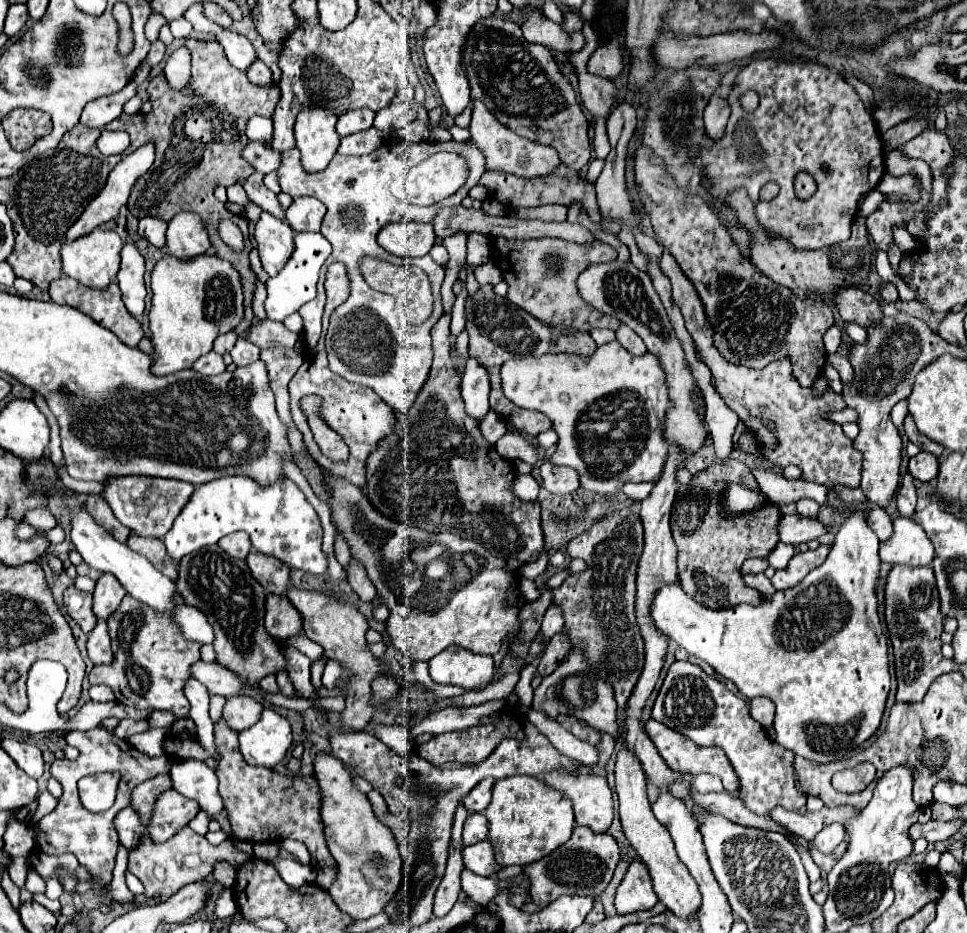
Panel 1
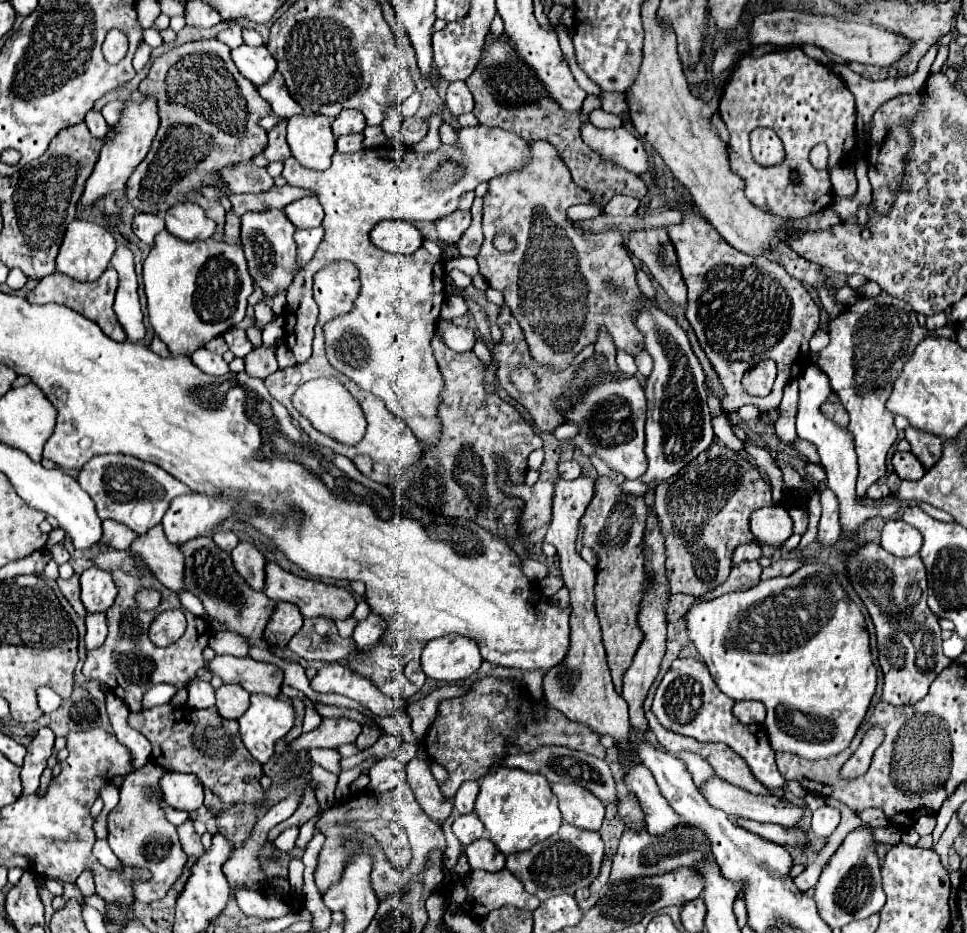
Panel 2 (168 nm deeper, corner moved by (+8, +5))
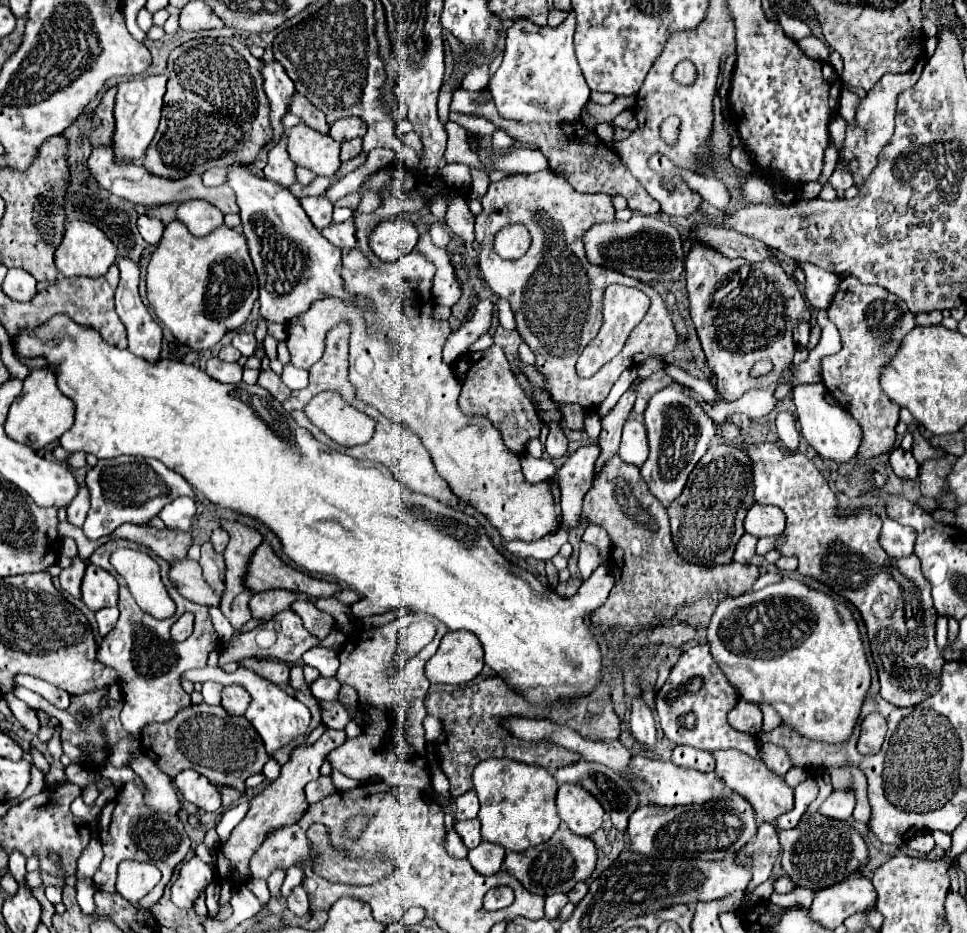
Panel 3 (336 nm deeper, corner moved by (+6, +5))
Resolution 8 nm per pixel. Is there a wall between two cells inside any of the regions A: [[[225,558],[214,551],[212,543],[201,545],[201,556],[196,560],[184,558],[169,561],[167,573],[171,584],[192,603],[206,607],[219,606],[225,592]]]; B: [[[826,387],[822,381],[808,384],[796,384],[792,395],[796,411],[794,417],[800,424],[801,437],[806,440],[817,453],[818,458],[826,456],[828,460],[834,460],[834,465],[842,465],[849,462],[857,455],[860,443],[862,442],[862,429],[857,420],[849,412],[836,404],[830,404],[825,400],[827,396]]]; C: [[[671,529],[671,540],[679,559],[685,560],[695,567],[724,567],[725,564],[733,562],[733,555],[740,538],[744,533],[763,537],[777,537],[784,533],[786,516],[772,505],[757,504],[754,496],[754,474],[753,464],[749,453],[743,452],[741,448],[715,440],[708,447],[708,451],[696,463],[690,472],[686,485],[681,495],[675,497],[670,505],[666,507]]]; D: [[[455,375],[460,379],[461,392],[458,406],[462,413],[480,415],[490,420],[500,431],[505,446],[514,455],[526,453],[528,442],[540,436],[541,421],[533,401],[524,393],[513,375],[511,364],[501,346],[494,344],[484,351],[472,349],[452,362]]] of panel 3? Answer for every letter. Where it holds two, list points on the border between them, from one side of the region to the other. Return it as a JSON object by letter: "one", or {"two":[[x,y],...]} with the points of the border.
{"A":{"two":[[197,562],[202,570],[203,580],[220,597]]},"B":"one","C":{"two":[[756,503],[745,513],[743,518],[742,525],[745,532]]},"D":"one"}

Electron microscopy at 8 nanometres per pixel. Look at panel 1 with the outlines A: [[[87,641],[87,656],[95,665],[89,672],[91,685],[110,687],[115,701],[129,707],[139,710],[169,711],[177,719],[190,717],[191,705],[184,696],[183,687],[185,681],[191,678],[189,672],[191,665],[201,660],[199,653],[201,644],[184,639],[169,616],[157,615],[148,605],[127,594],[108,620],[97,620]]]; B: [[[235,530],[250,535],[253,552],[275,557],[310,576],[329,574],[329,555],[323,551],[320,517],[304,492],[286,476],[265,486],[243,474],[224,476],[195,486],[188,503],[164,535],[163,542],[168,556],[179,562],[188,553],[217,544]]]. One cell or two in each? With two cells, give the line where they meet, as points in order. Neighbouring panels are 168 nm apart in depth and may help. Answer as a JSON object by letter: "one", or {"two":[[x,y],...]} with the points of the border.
{"A":{"two":[[107,620],[106,628],[110,637],[112,659],[108,663],[95,666]]},"B":"one"}

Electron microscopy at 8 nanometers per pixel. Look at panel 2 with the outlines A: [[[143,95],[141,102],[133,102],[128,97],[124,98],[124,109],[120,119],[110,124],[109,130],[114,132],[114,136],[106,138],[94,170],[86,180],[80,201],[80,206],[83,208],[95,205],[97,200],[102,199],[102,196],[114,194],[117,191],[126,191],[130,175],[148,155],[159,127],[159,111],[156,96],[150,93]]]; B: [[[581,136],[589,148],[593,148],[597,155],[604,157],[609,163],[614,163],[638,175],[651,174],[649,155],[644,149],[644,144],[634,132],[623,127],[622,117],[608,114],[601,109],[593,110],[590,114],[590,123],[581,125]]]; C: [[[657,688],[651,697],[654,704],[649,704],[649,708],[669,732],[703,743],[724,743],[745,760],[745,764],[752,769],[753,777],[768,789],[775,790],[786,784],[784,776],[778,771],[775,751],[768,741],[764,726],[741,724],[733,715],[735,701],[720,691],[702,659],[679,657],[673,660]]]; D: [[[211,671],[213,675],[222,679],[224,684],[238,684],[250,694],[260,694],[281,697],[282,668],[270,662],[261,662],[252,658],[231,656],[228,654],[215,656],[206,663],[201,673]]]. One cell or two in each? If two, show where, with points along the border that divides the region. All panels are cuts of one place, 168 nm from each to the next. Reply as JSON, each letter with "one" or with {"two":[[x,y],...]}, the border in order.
{"A":"one","B":{"two":[[590,123],[598,128],[622,127]]},"C":"one","D":"one"}

